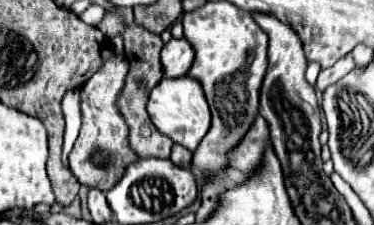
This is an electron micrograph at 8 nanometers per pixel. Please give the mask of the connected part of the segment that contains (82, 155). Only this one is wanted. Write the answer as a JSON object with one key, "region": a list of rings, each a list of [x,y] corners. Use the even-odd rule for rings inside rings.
{"region":[[[113,53],[103,67],[81,87],[81,111],[83,111],[83,127],[75,141],[73,151],[69,153],[69,167],[81,185],[99,187],[101,191],[109,191],[119,175],[123,175],[125,165],[135,161],[137,155],[127,147],[127,125],[115,107],[115,99],[123,87],[123,79],[127,75],[127,59],[125,55]]]}

